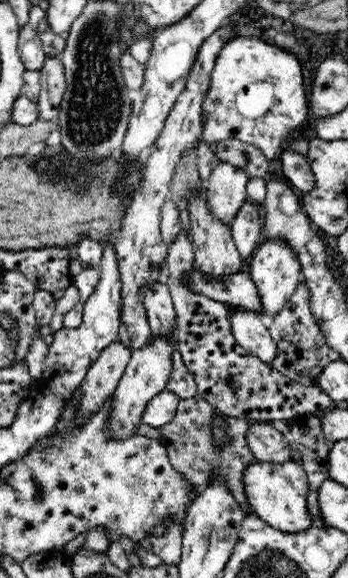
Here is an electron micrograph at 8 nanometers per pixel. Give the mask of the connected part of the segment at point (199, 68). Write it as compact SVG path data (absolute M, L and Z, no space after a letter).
M228 24L208 36L206 41L202 43L185 88L176 98L166 119L165 127L154 143L155 150L146 159L145 166L141 169L139 186L131 193L132 197L129 199L128 207L121 219L119 232L115 235L113 246L118 261L120 280L122 280L122 315L120 315L119 339L130 348L130 351L143 346L152 336L146 308L142 305L139 291L142 286L147 286L150 282L165 282L169 275L167 265L169 246L162 239L160 229L161 207L169 197L172 175L174 175L176 165L182 159L184 151L194 149L202 140L202 104L209 90L211 73L216 65L218 53L234 36L236 36L234 26Z

